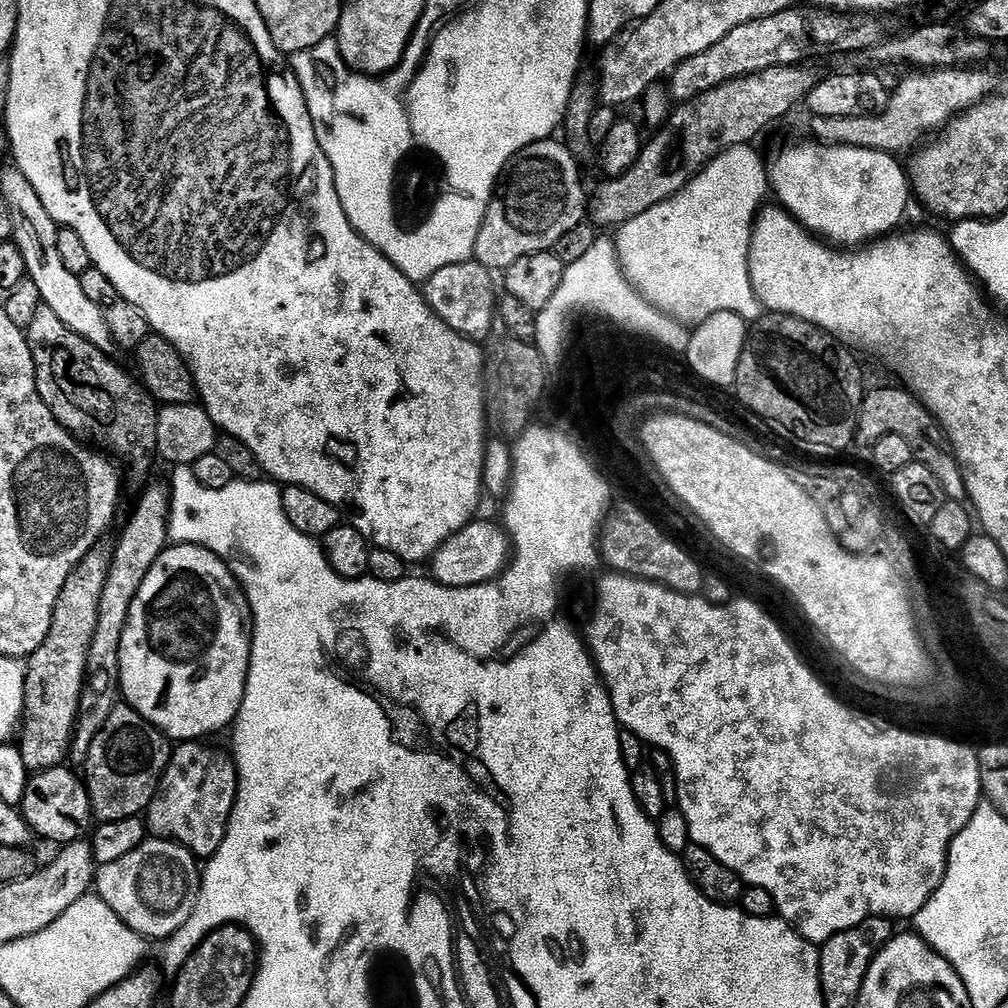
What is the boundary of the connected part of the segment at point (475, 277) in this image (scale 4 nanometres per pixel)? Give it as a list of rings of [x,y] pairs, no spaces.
[[[475,258],[463,260],[454,266],[442,266],[438,274],[423,281],[424,301],[431,306],[434,314],[446,322],[458,334],[469,340],[479,341],[498,320],[498,284],[492,281],[493,269],[482,266]]]

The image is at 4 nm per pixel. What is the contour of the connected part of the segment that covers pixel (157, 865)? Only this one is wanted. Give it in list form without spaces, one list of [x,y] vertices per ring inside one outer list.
[[[145,838],[137,848],[130,850],[130,854],[126,854],[126,858],[118,858],[118,862],[99,865],[94,877],[94,892],[104,899],[106,906],[110,906],[114,914],[118,914],[118,918],[122,918],[126,926],[130,926],[130,930],[134,930],[149,941],[164,942],[179,928],[186,926],[186,918],[194,914],[194,906],[198,906],[201,879],[201,865],[189,848],[183,848],[174,840]]]

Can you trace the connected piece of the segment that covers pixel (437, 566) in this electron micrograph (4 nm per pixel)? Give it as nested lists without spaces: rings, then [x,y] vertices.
[[[477,519],[455,532],[430,561],[431,579],[447,588],[465,588],[475,584],[484,584],[487,580],[495,580],[509,567],[510,537],[499,523],[487,524]]]

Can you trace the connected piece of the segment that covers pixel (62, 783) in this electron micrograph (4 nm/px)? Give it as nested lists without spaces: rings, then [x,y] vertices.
[[[68,766],[46,768],[29,779],[22,815],[35,835],[37,832],[38,835],[53,840],[56,846],[73,844],[76,840],[85,839],[94,824],[87,783],[81,777],[79,780]]]

